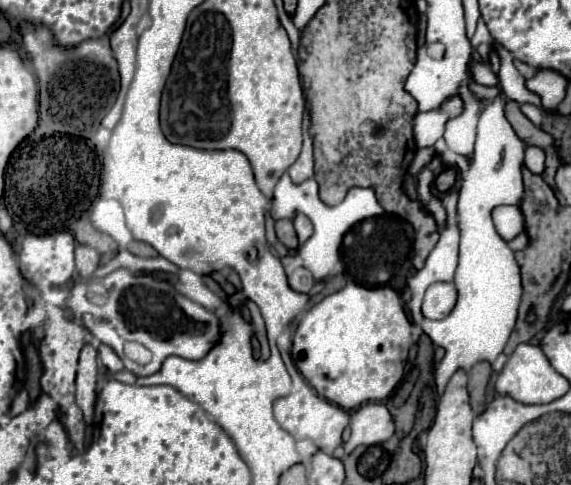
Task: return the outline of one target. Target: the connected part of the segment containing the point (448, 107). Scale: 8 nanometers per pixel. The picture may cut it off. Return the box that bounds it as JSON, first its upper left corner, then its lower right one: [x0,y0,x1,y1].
[414,98,460,148]

